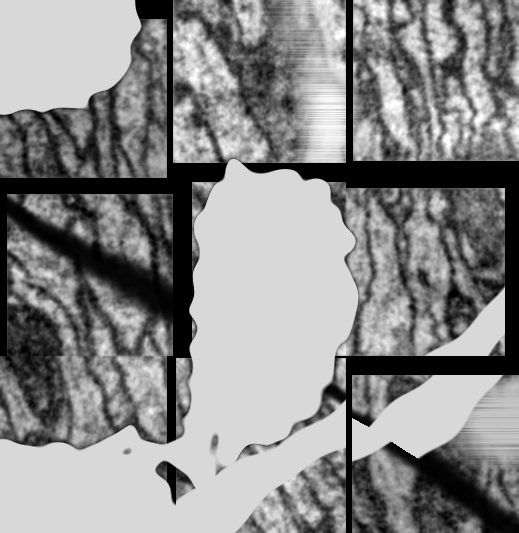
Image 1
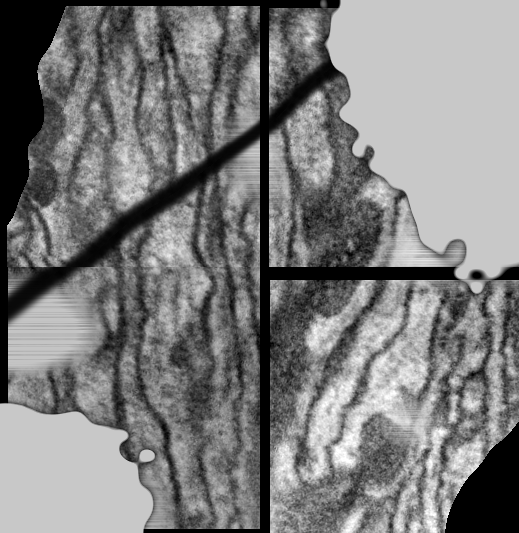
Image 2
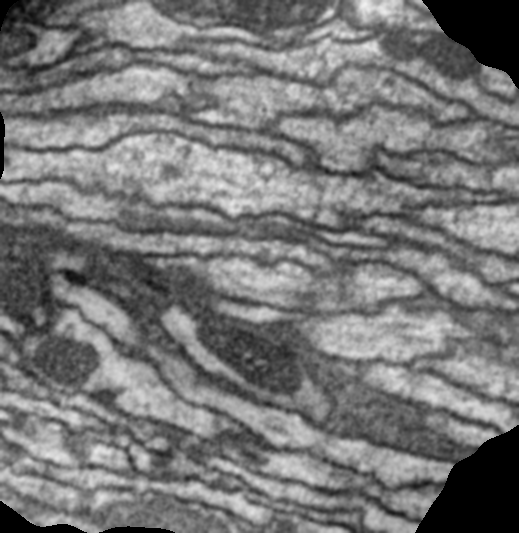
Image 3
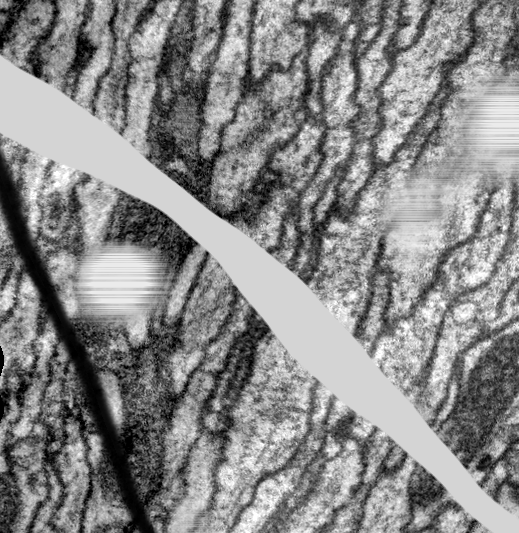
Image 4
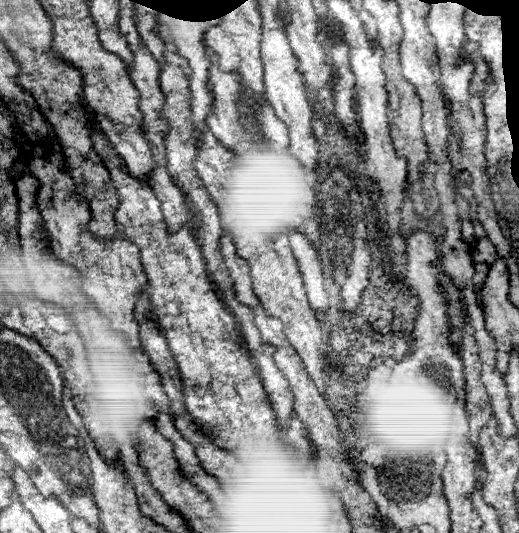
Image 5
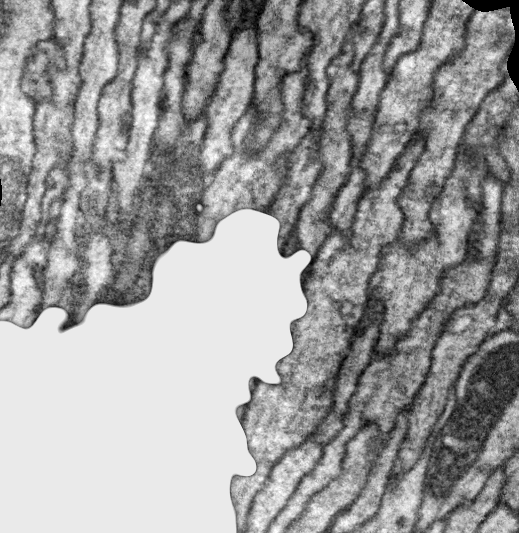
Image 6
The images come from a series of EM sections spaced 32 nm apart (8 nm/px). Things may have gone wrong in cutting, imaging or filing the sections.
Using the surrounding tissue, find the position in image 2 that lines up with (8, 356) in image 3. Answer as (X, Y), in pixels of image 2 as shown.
(388, 509)

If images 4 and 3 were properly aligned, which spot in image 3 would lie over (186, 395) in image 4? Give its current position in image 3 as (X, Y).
(144, 251)

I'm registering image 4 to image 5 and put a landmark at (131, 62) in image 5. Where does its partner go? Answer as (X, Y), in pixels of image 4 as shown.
(386, 60)

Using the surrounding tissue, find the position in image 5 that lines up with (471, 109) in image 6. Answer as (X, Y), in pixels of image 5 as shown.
(47, 109)

